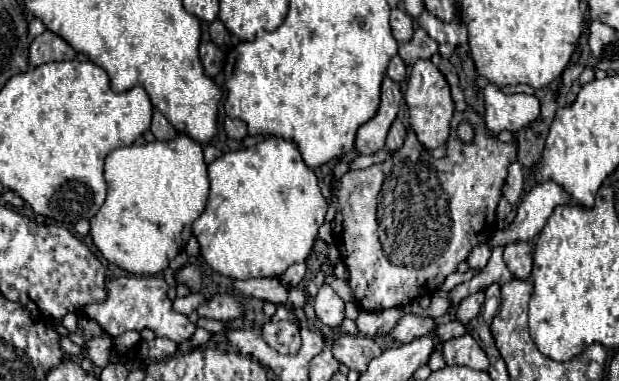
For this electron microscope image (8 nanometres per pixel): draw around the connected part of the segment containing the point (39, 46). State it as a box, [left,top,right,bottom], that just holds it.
[29,31,77,65]

